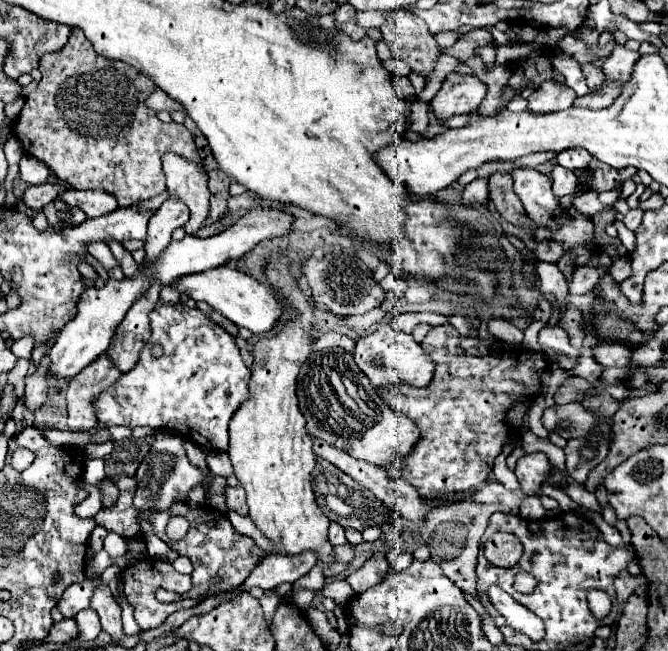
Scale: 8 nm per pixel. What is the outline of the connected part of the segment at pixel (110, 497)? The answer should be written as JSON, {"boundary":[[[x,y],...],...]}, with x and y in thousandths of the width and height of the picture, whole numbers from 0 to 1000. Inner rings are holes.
{"boundary":[[[159,731],[159,734],[147,743],[147,753],[150,753],[150,762],[153,762],[153,777],[159,777],[159,780],[171,777],[174,768],[177,768],[177,747],[171,747],[171,743],[162,740],[162,737],[165,737],[165,734]]]}

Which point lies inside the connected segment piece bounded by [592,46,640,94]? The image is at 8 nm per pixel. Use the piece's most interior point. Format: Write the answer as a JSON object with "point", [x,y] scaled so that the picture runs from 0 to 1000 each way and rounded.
{"point":[925,106]}

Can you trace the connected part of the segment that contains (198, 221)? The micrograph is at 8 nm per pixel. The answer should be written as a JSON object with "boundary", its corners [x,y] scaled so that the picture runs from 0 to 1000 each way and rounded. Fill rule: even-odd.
{"boundary":[[[246,237],[246,267],[251,276],[251,301],[272,307],[284,320],[284,338],[278,341],[278,359],[293,359],[311,335],[314,292],[311,270],[296,252],[278,249],[263,237]]]}

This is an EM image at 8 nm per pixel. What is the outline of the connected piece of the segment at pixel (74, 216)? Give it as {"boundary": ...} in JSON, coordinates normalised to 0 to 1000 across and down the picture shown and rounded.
{"boundary":[[[81,307],[81,310],[69,313],[63,320],[63,326],[69,329],[72,344],[84,353],[117,347],[117,344],[123,344],[123,338],[129,338],[129,329],[123,329],[123,323],[99,316],[99,310],[90,310],[90,307]]]}

